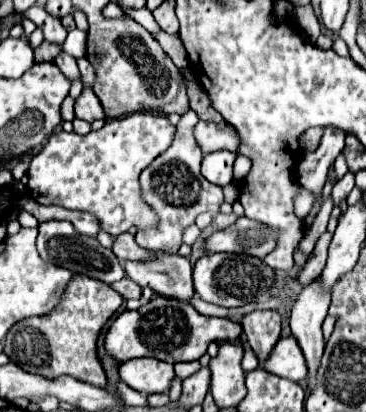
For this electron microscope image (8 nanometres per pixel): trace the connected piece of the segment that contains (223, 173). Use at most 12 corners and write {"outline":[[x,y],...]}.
{"outline":[[233,152],[205,154],[201,174],[215,186],[233,180]]}

